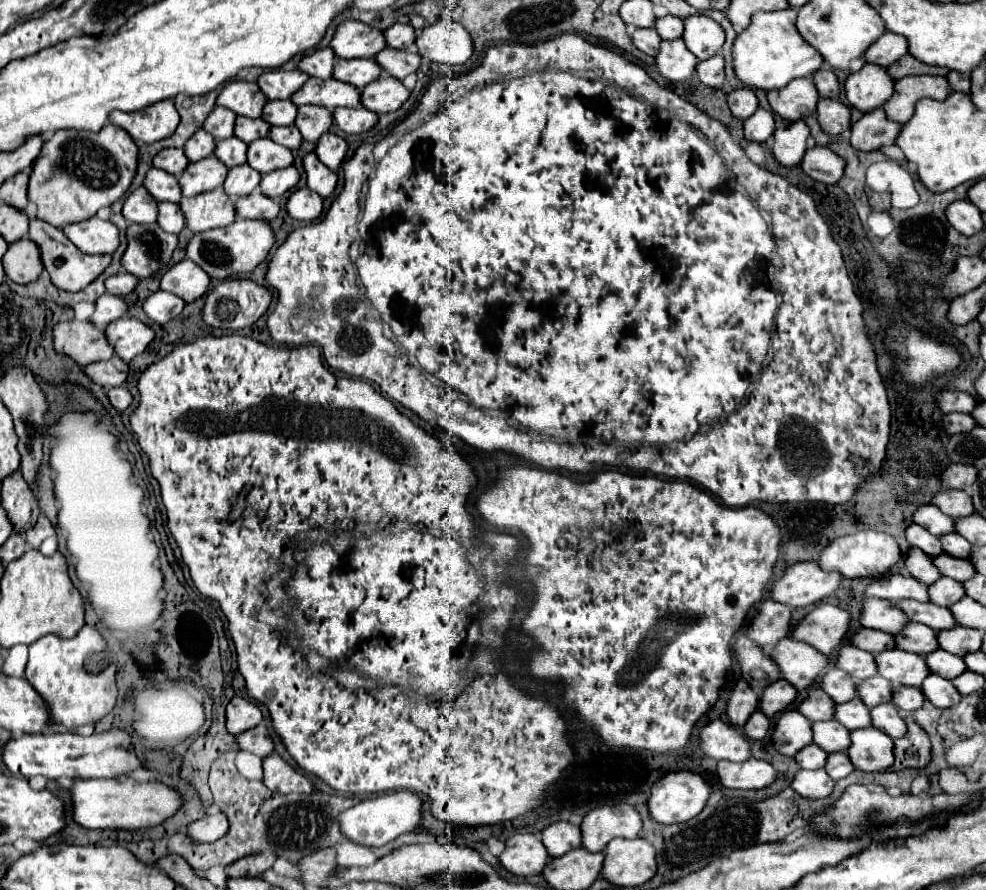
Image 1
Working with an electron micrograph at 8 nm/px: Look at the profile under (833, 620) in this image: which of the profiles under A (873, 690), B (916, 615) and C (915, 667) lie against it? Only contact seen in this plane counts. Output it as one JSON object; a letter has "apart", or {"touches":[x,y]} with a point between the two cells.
{"A":"apart","B":"apart","C":"apart"}

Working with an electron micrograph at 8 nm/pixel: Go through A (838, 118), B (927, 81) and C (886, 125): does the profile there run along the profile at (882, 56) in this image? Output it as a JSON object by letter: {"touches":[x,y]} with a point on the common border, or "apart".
{"A":"apart","B":"apart","C":"apart"}

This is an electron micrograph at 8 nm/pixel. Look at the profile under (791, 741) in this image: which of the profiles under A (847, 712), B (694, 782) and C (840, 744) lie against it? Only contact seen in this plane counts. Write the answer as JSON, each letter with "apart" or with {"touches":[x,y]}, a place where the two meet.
{"A":"apart","B":"apart","C":{"touches":[812,732]}}

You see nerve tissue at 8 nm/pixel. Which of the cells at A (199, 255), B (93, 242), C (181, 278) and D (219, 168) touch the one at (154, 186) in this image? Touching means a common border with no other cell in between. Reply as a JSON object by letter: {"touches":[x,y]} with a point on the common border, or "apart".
{"A":"apart","B":"apart","C":"apart","D":{"touches":[180,187]}}

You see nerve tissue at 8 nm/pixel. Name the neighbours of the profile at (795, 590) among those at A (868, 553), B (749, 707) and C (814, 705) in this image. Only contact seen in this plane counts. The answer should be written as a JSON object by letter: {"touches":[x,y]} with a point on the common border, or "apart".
{"A":{"touches":[830,569]},"B":"apart","C":"apart"}

